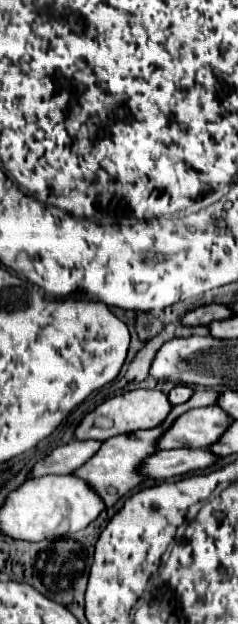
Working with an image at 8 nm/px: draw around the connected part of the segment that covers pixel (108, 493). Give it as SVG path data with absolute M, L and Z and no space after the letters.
M167 418L161 426L157 426L153 430L141 430L137 434L121 434L121 436L105 440L101 450L85 466L81 466L75 474L81 474L81 478L87 478L87 482L97 490L97 494L101 494L101 498L105 498L105 504L113 506L129 490L137 488L139 484L143 484L147 480L147 476L143 476L139 472L141 462L157 452L157 440L171 428L171 424L173 422Z

